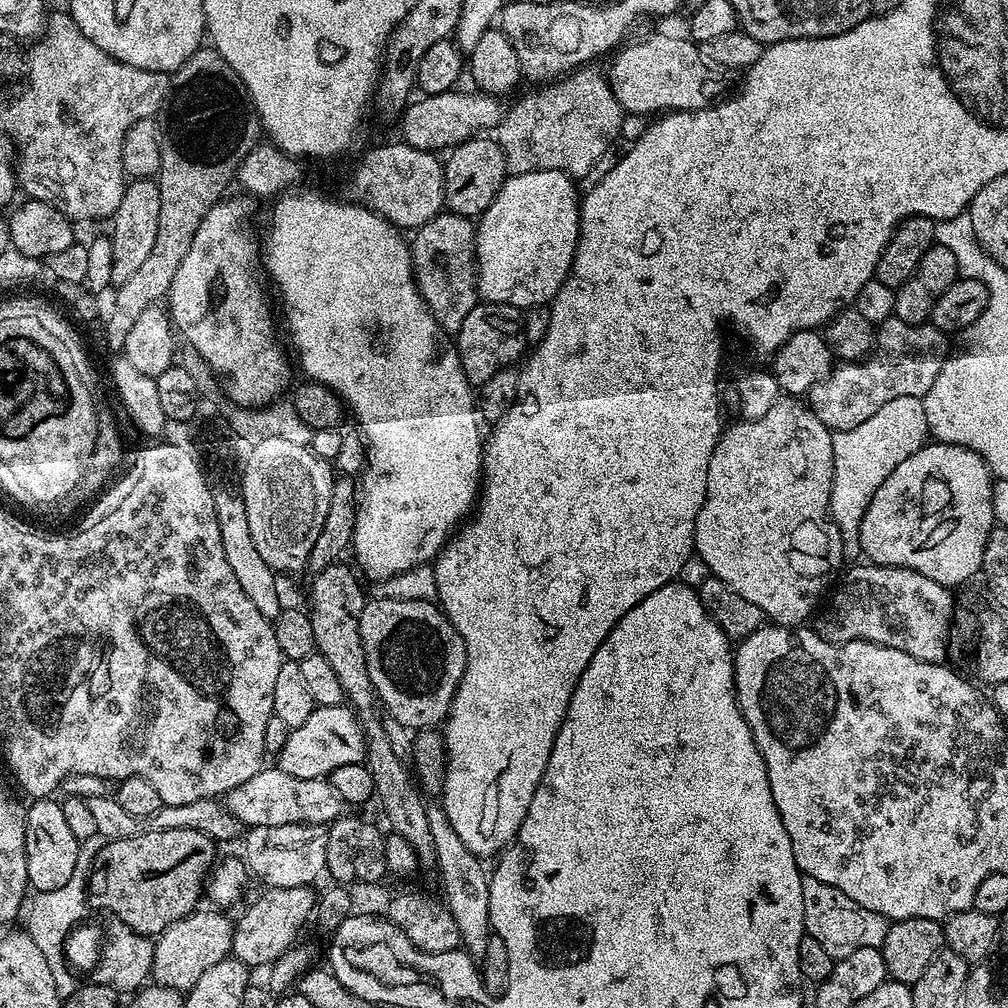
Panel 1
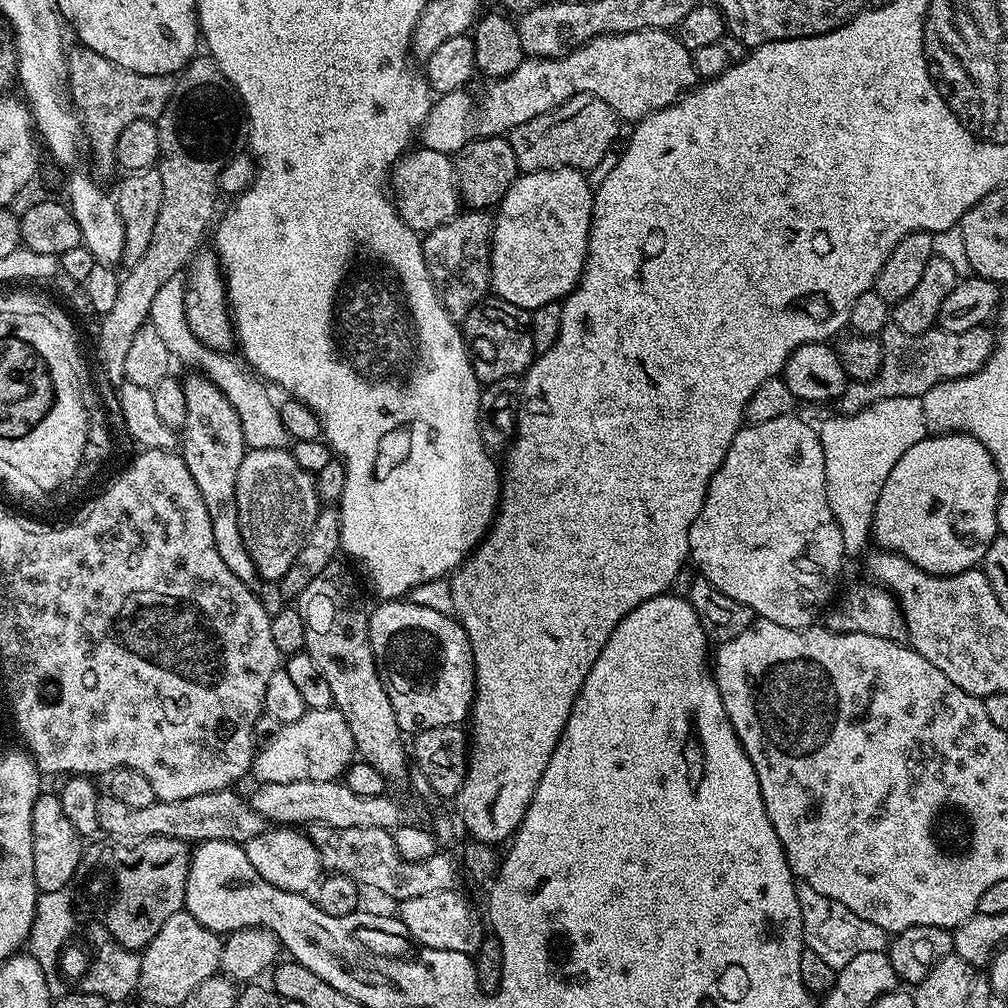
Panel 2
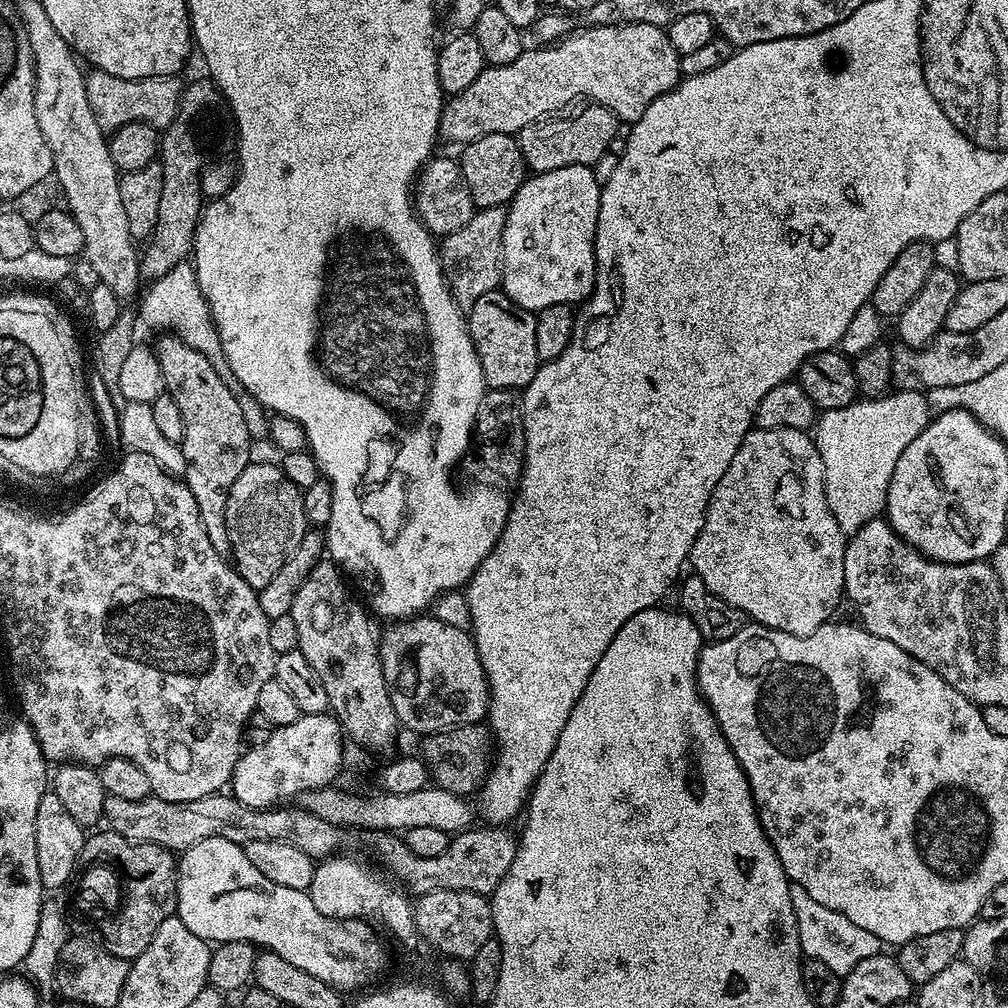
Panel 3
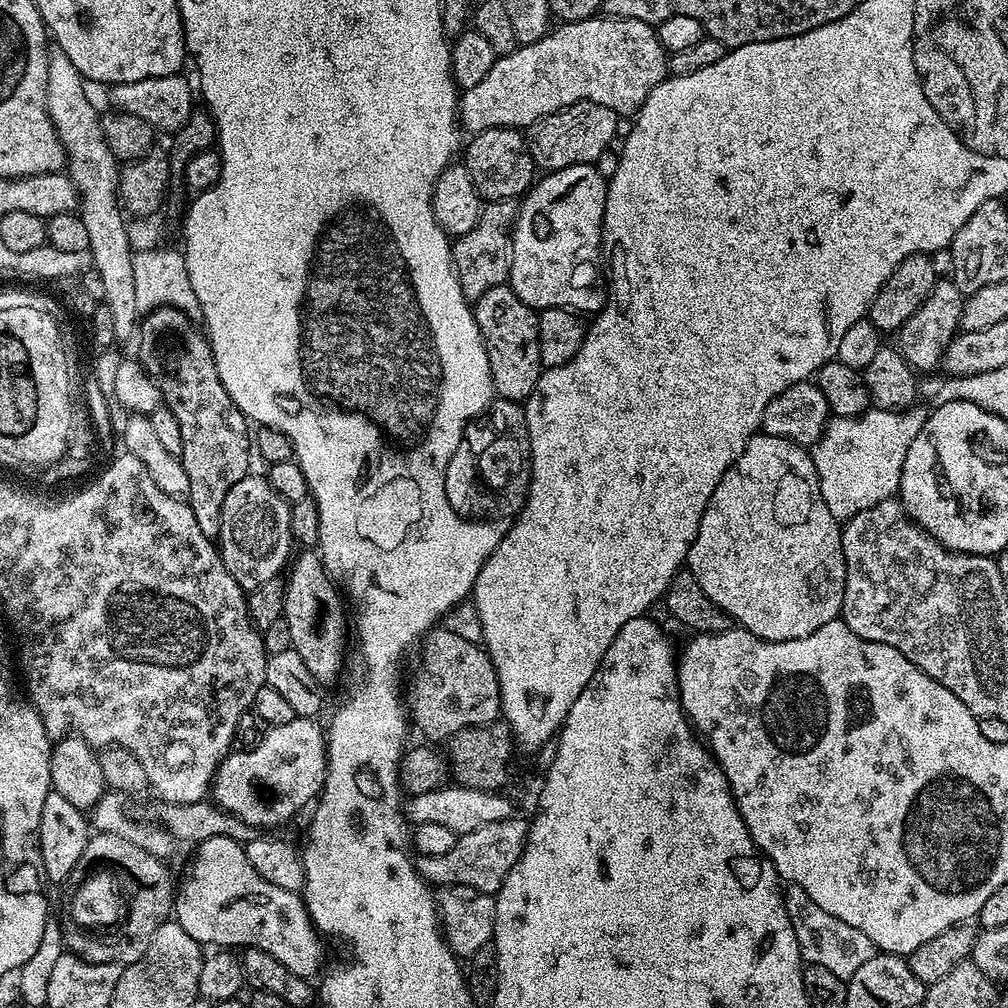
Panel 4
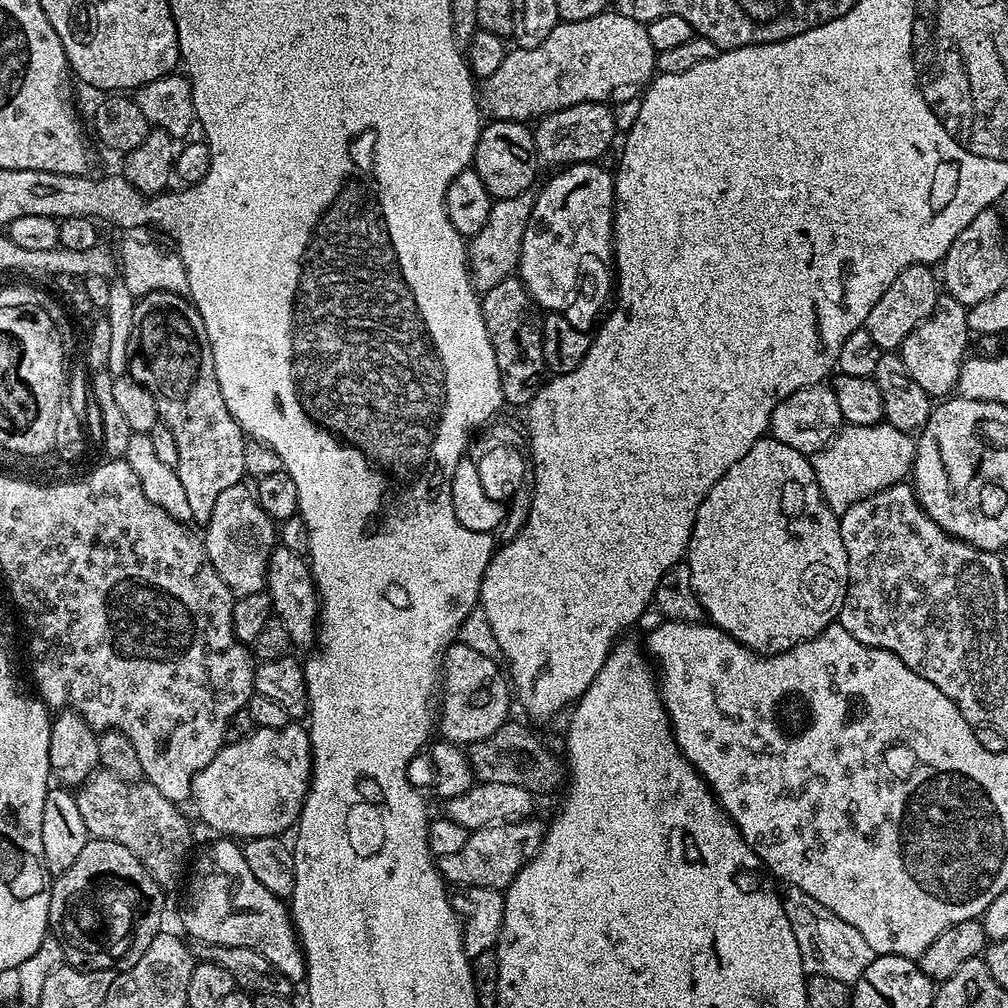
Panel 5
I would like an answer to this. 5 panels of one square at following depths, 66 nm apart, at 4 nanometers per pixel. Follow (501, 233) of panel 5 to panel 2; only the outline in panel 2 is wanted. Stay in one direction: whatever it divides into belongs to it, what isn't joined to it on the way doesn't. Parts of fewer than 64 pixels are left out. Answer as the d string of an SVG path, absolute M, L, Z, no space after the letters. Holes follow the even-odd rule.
M464 210L438 230L423 237L424 261L430 270L441 302L453 320L462 322L479 300L489 295L492 283L492 226L494 216L488 210Z

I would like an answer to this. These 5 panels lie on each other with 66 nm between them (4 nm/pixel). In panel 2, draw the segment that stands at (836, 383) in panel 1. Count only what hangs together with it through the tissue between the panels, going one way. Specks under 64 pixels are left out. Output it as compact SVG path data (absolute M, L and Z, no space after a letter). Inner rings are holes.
M889 323L878 339L882 346L882 366L872 380L849 383L838 401L839 411L861 412L866 406L882 398L918 396L923 398L934 386L944 380L957 380L974 374L992 357L992 350L998 340L991 327L981 326L965 332L947 332L932 327L929 332L915 336L906 334L896 324Z

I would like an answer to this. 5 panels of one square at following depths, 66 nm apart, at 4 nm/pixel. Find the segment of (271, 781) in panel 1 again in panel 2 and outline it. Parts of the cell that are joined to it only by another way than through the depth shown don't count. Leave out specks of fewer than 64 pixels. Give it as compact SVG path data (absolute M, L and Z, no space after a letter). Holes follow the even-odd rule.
M340 780L274 782L273 784L260 784L257 789L257 792L250 796L252 808L258 810L258 814L262 814L265 821L276 826L325 824L331 828L374 826L395 830L405 819L403 810L387 794L379 796L354 794L354 790L350 790L350 786Z

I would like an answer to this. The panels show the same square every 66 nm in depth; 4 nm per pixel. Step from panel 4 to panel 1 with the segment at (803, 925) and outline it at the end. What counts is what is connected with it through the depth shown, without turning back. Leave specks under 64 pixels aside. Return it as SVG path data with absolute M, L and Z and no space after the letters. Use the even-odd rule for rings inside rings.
M803 877L802 906L805 933L818 938L818 942L822 942L822 947L826 949L826 954L833 958L854 954L854 950L862 950L862 946L880 949L882 942L886 942L886 930L890 923L887 918L860 908L858 902L846 898L842 890L834 890L826 886L826 882L818 882L818 878Z

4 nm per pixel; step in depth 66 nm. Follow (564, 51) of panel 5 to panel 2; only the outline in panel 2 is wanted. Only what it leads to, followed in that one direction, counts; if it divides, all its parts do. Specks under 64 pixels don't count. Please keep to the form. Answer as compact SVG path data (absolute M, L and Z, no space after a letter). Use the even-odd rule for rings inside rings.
M643 28L637 32L599 36L586 42L580 48L574 48L564 56L554 56L550 60L525 58L514 70L500 80L491 78L473 82L467 88L445 92L433 103L430 114L424 119L424 125L418 129L418 140L430 150L455 154L461 152L470 142L504 136L512 129L530 122L530 118L541 116L559 108L575 96L597 96L615 110L617 117L624 122L639 122L650 114L661 112L666 106L675 104L685 92L697 83L696 67L692 65L692 53L682 46L679 35L662 28Z

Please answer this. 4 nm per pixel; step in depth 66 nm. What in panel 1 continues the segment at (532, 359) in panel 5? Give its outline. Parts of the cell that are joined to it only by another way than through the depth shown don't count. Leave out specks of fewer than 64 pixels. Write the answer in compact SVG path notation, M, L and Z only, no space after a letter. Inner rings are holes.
M478 302L474 310L466 314L462 326L454 334L454 343L468 383L479 386L490 382L490 378L494 378L498 370L513 367L517 363L515 360L519 361L525 355L528 339L524 333L524 318L521 309L509 304Z

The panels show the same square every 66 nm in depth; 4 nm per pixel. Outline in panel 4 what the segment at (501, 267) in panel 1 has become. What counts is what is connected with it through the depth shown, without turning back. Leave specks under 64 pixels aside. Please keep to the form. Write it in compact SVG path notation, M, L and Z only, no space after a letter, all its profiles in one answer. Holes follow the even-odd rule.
M595 164L549 171L524 193L512 228L512 265L507 279L522 302L537 310L579 305L582 314L601 307L602 288L588 288L588 280L602 276L602 272L592 272L592 260L602 260L607 193L608 180Z

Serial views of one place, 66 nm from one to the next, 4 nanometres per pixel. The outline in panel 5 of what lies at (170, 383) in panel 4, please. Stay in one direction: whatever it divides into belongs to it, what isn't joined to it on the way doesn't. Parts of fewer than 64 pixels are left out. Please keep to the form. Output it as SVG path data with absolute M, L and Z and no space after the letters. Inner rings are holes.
M152 292L137 299L127 375L146 386L150 394L154 394L154 402L160 415L159 423L168 427L178 445L178 462L175 469L178 482L182 482L190 505L191 523L197 524L196 526L208 524L222 490L230 490L230 486L245 479L246 433L238 426L234 414L226 410L226 398L222 398L222 386L218 386L218 374L206 326L196 305L187 295Z

